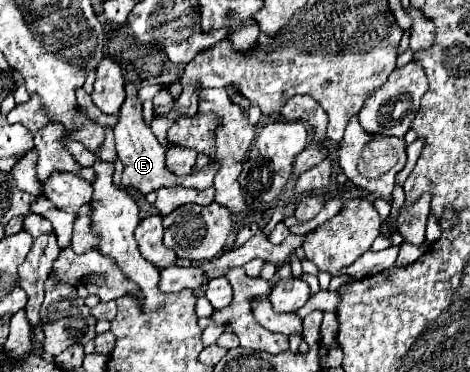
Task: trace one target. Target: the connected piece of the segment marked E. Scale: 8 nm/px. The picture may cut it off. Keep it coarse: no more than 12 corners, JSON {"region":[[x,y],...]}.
{"region":[[137,88],[113,128],[121,186],[149,194],[161,186],[205,190],[217,164],[189,176],[165,168],[165,152],[141,116]]}

